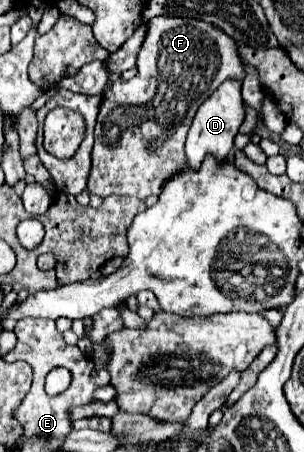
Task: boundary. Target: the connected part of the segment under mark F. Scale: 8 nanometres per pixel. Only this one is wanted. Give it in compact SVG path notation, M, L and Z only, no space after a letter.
M159 16L159 18L151 18L147 24L147 38L143 42L143 50L139 52L139 60L137 60L137 76L131 78L129 82L121 82L119 78L115 82L111 82L103 94L103 102L101 102L101 110L97 116L97 126L95 126L95 146L91 152L91 172L87 178L87 190L91 194L97 194L101 198L107 198L109 194L121 194L121 196L137 196L139 200L145 200L151 194L159 194L163 182L185 168L185 138L187 138L187 130L191 126L191 118L195 116L195 110L209 98L209 94L213 94L213 90L217 90L217 86L227 80L227 78L245 78L243 66L239 62L239 54L237 54L237 44L221 30L215 30L211 24L195 20L195 18L177 18L177 16Z

